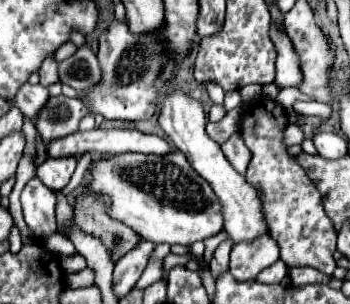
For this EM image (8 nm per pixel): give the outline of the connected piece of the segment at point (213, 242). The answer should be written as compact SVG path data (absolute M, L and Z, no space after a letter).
M221 231L221 233L217 233L217 235L209 237L209 239L205 239L205 255L203 255L203 259L209 261L211 255L215 253L215 249L219 247L219 243L221 243L223 239L227 239L227 233L225 233L225 231Z

